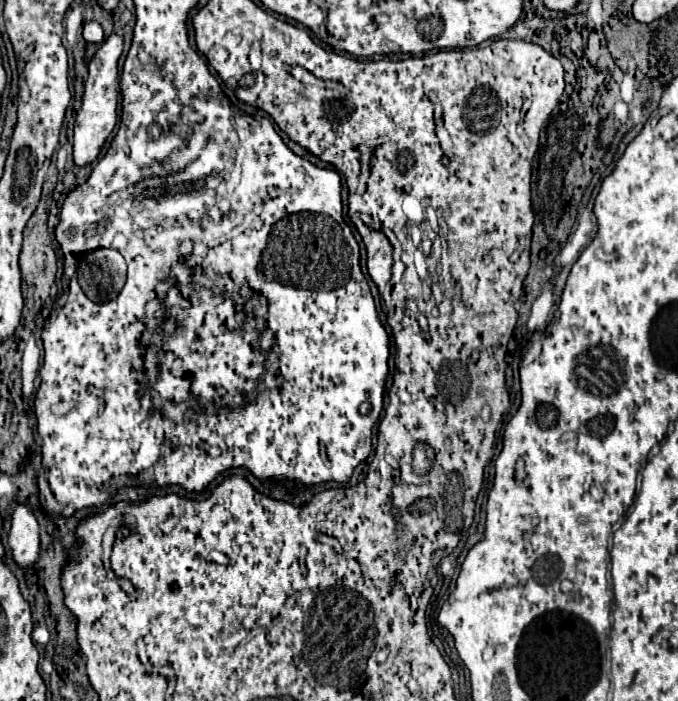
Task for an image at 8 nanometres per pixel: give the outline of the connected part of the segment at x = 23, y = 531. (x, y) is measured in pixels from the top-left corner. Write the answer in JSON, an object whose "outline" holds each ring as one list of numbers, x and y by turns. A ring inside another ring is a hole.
{"outline":[[18,506,14,510,14,528,10,532,10,548,18,566,32,566,38,560,40,538,38,522,32,510]]}

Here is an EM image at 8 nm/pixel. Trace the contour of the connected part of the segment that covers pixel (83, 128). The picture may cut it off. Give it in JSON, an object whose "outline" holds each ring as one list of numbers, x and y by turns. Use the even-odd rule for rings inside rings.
{"outline":[[108,36,104,44,98,48,94,58,90,60,90,76,84,82,84,98,82,98,82,108,76,114,76,124,74,124,74,164,76,166,88,166,92,164,106,138,116,126,116,104,118,104,118,60,122,56,122,46,124,40,120,36]]}

